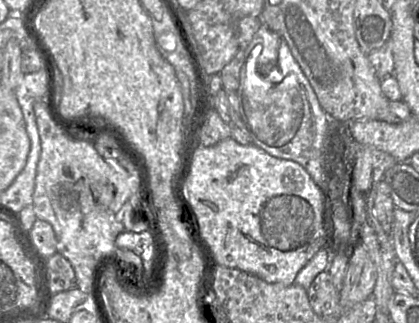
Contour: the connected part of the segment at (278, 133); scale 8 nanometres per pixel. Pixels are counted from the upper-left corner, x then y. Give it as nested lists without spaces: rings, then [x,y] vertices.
[[[265,23],[261,24],[244,54],[239,84],[241,119],[251,135],[252,144],[274,157],[297,162],[321,188],[326,180],[323,166],[325,137],[338,122],[321,107],[286,41]]]

